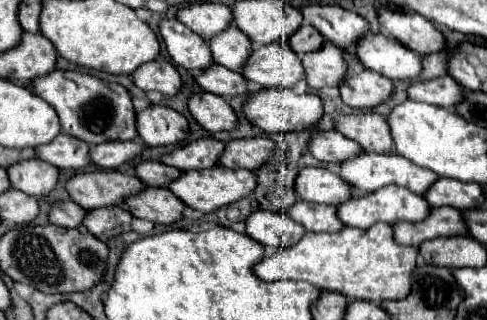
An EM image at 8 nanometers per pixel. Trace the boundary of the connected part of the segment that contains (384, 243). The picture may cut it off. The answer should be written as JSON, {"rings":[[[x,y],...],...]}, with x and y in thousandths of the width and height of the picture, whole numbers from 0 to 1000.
{"rings":[[[776,694],[752,719],[739,713],[702,713],[678,731],[649,731],[628,725],[620,750],[591,775],[571,775],[563,794],[546,794],[534,819],[522,825],[522,856],[546,881],[563,875],[628,875],[657,906],[678,906],[710,925],[715,938],[756,938],[780,950],[784,938],[825,938],[842,913],[842,856],[854,831],[858,775],[846,769],[817,769],[805,744],[805,706]]]}

